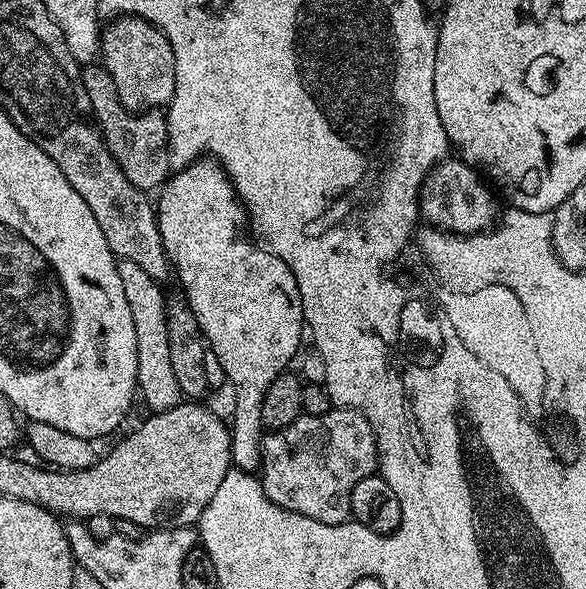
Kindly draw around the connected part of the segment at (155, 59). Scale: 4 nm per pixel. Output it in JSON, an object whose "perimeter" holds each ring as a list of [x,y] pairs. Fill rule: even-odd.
{"perimeter":[[[118,16],[100,34],[99,59],[114,82],[125,113],[148,114],[171,104],[174,95],[174,50],[170,42],[141,16]]]}

